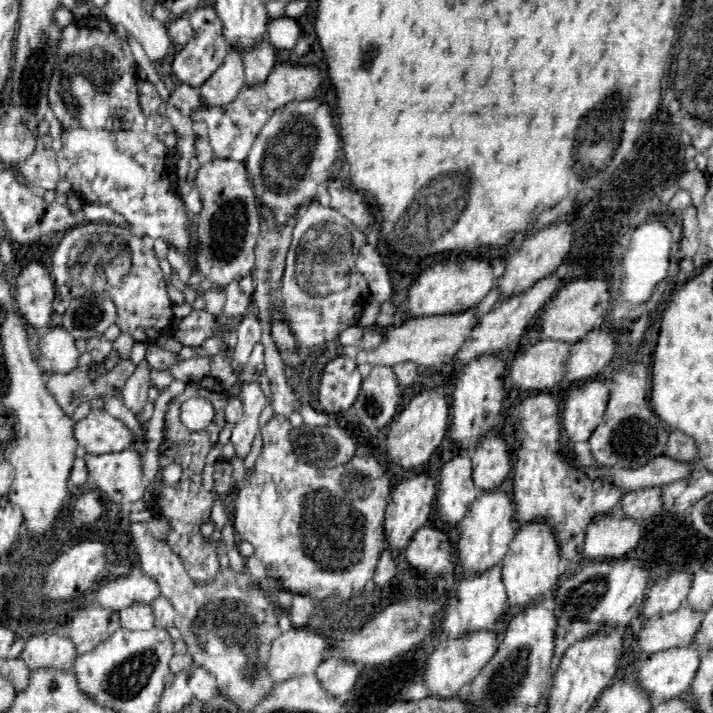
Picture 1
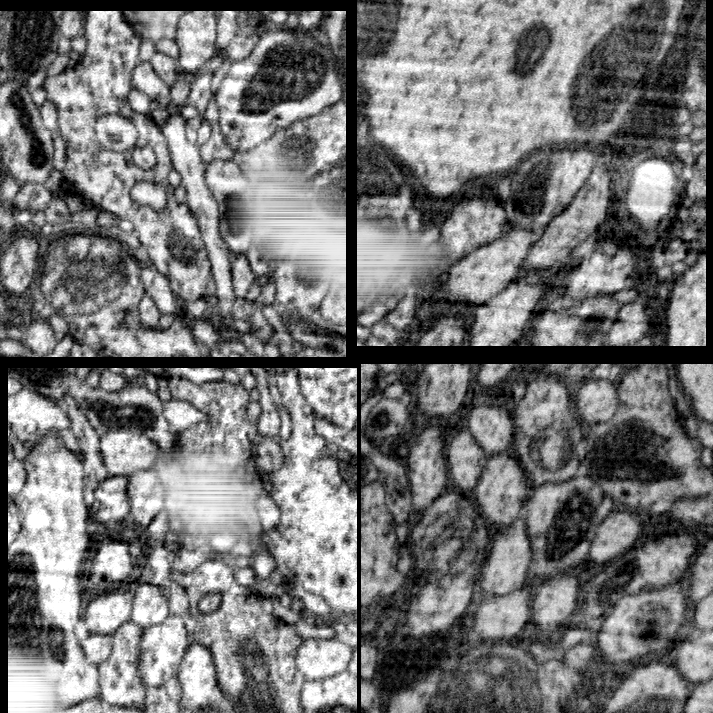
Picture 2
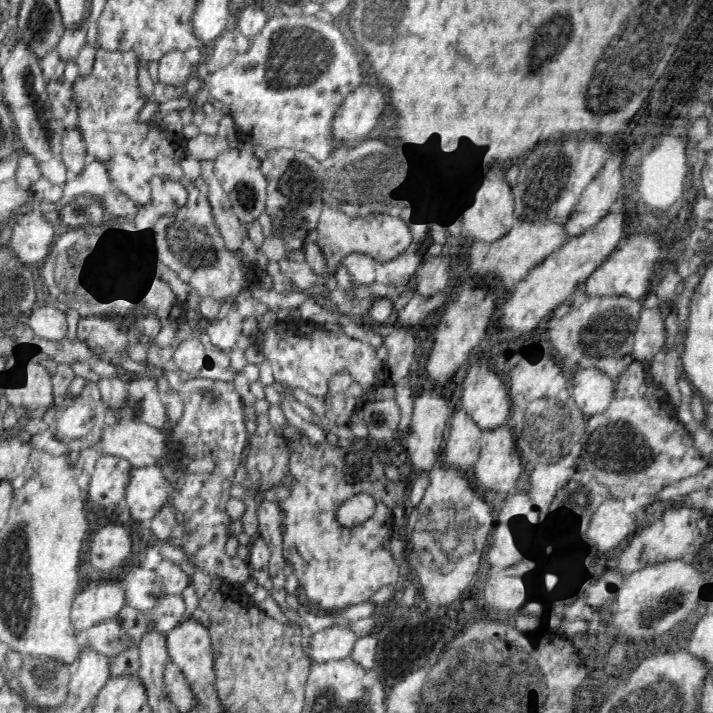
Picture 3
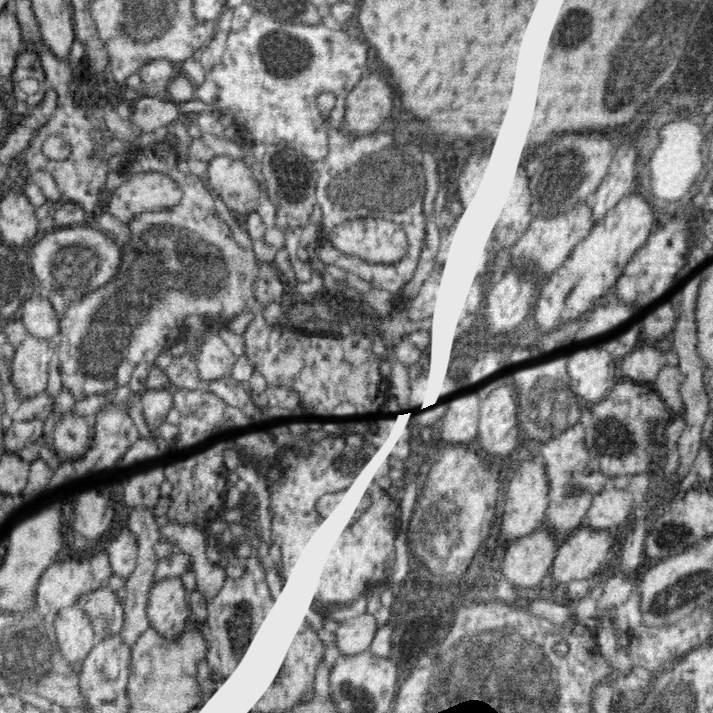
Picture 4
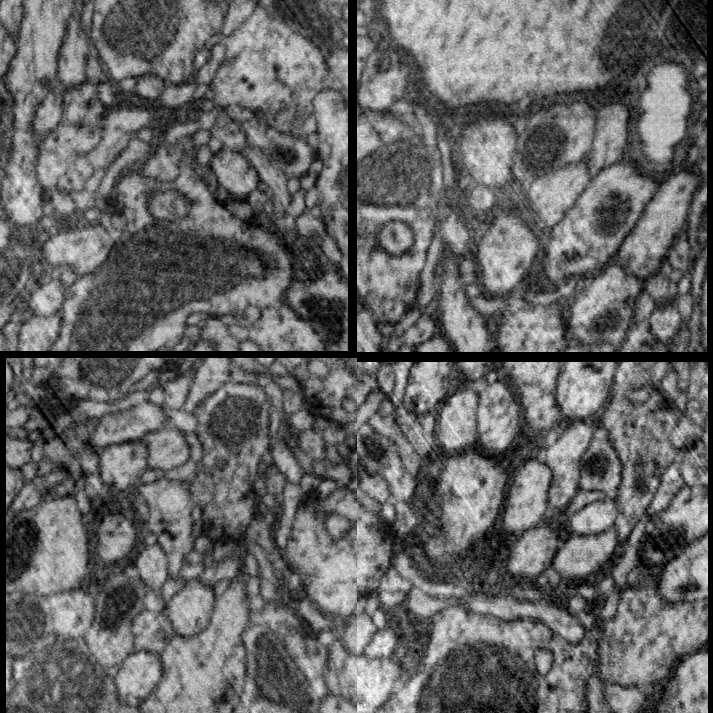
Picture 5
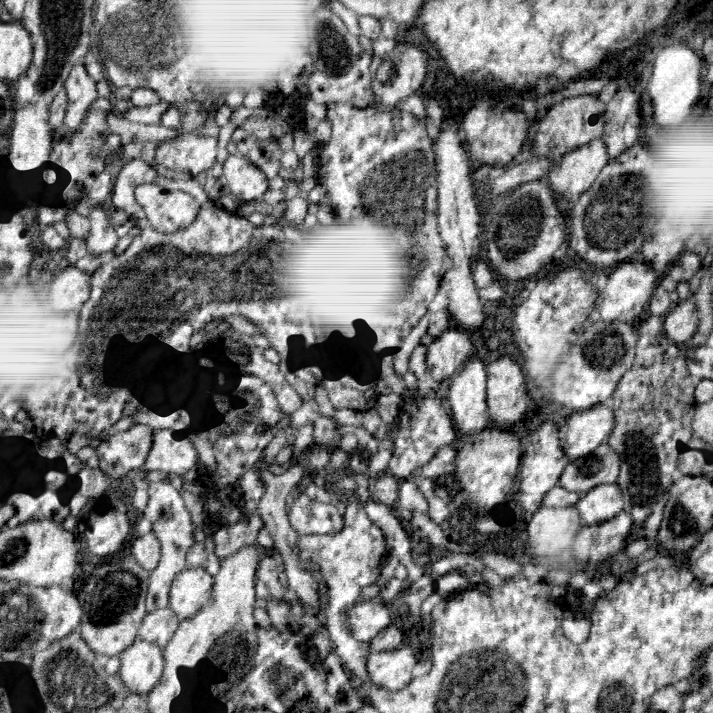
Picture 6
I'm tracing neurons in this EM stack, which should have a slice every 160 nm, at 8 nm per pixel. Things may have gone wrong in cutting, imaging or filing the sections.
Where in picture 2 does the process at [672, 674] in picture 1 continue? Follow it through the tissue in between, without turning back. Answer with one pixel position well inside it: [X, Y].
[703, 657]

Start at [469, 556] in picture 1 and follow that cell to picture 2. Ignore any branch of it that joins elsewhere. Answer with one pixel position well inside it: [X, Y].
[504, 487]

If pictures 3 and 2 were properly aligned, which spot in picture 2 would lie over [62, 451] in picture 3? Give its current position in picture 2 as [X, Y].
[69, 462]

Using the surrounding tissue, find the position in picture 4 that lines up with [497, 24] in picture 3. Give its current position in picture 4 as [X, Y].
[488, 26]

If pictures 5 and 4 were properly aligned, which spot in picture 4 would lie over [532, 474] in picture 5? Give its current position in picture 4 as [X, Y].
[538, 457]

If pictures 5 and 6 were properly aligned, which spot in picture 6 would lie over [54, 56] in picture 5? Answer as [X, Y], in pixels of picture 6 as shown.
[63, 62]

